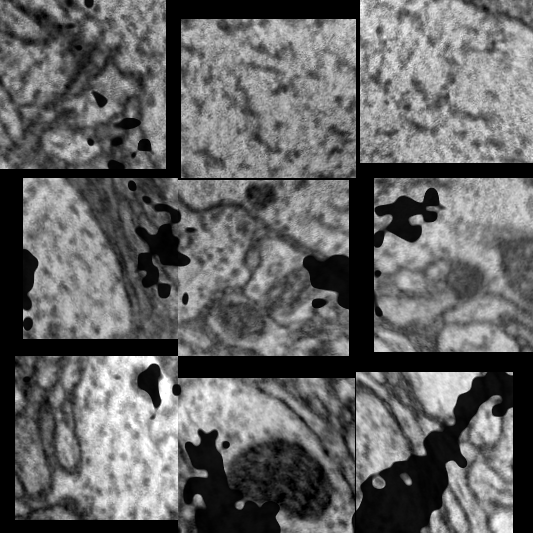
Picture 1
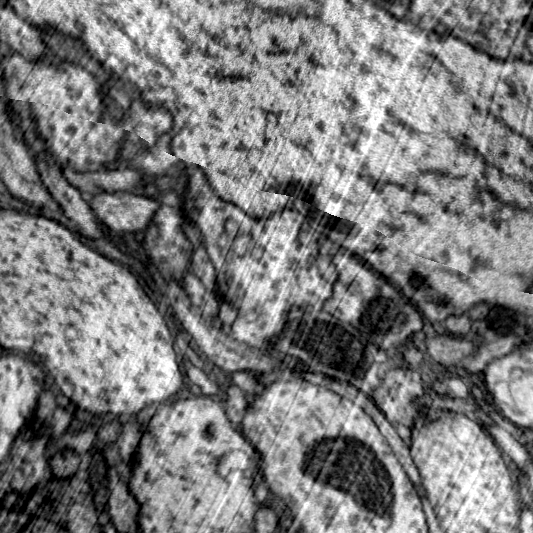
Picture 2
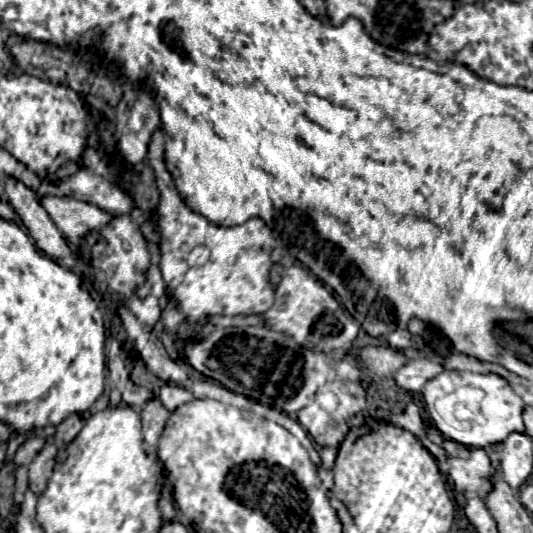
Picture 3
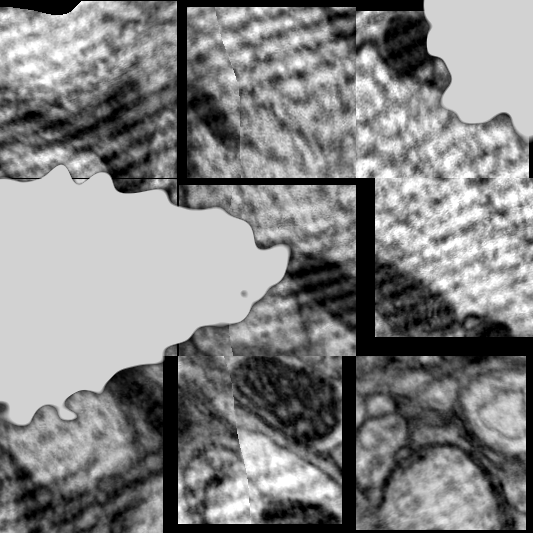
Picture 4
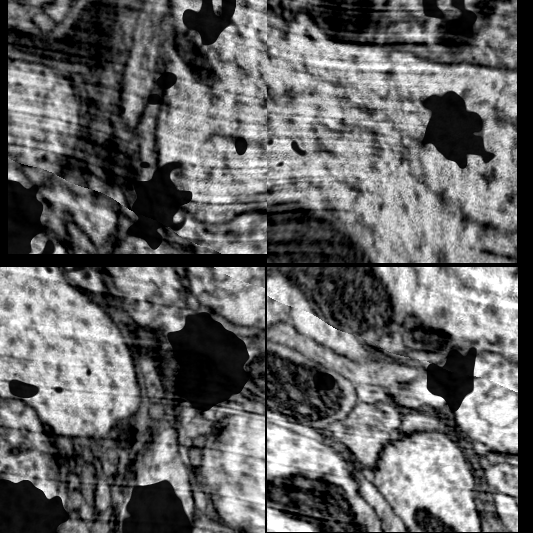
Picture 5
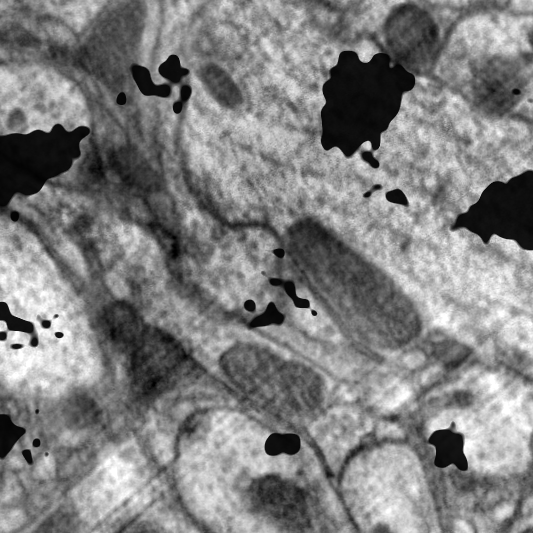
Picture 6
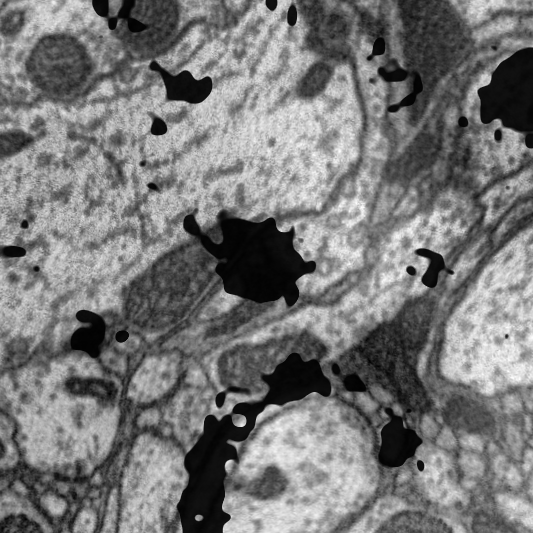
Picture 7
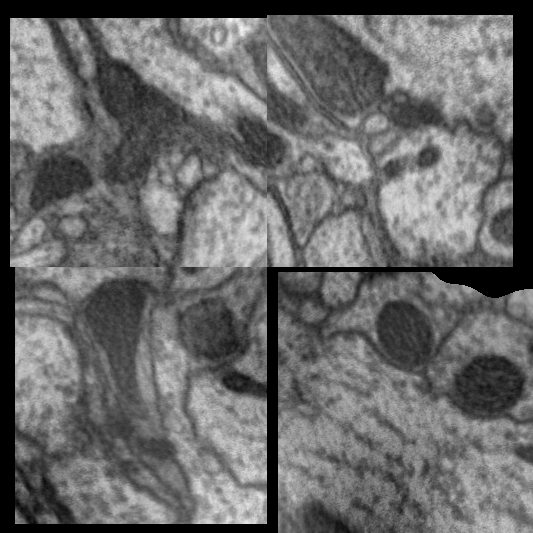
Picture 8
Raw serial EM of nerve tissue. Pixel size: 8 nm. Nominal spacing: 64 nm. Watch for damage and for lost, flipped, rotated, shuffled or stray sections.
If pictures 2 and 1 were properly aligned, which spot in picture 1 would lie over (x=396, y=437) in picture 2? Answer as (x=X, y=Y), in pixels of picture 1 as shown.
(x=328, y=434)

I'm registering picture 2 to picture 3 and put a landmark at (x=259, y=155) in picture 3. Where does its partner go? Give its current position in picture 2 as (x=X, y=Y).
(x=260, y=138)

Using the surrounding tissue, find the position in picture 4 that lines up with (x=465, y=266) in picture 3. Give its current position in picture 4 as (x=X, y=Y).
(x=529, y=263)

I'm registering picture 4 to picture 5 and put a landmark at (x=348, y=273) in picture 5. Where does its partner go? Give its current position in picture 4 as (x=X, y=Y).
(x=407, y=290)

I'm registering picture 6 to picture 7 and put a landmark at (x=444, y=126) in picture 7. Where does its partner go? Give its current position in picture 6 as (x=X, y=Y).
(x=108, y=135)

